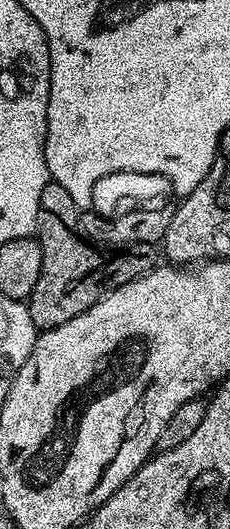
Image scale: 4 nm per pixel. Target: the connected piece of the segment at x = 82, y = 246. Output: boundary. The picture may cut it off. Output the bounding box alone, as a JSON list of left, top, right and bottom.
[27,211,147,330]

